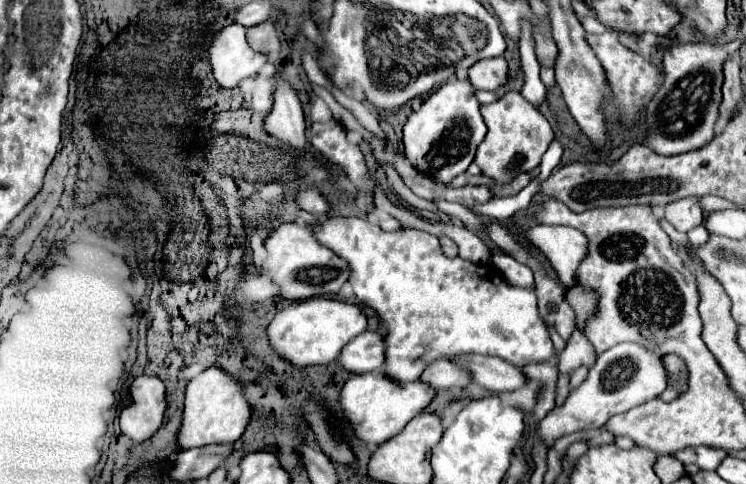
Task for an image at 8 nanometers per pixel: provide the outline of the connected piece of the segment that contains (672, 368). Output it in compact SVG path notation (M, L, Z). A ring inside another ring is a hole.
M671 353L671 355L665 355L663 357L663 365L667 365L667 377L669 377L669 385L667 389L663 391L663 395L659 399L663 401L673 401L677 399L681 393L687 391L687 365L685 361Z

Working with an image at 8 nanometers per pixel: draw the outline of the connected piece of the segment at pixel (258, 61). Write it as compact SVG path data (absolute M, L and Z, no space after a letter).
M235 23L211 37L209 57L213 77L221 87L237 87L241 79L257 75L261 67L271 61L269 55L249 47L245 31L247 27Z

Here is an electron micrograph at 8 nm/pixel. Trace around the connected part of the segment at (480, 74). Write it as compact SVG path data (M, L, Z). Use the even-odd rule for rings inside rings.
M505 57L495 59L481 59L469 69L469 79L475 83L475 89L483 91L497 91L509 79L509 67Z

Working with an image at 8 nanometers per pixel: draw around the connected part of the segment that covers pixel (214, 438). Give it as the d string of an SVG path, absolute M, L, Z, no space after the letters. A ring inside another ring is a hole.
M209 367L187 385L183 423L177 441L183 449L205 447L211 443L233 443L243 435L245 427L251 421L251 415L253 407L243 397L243 385L221 367Z

